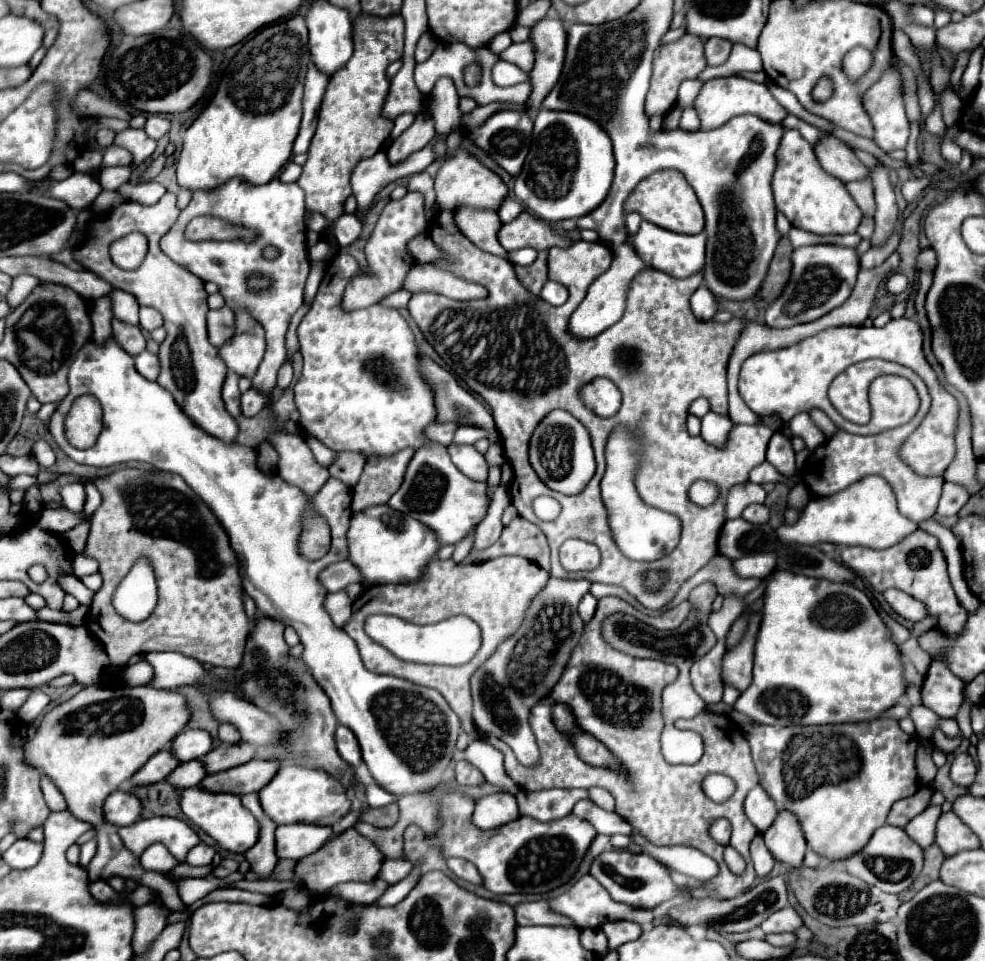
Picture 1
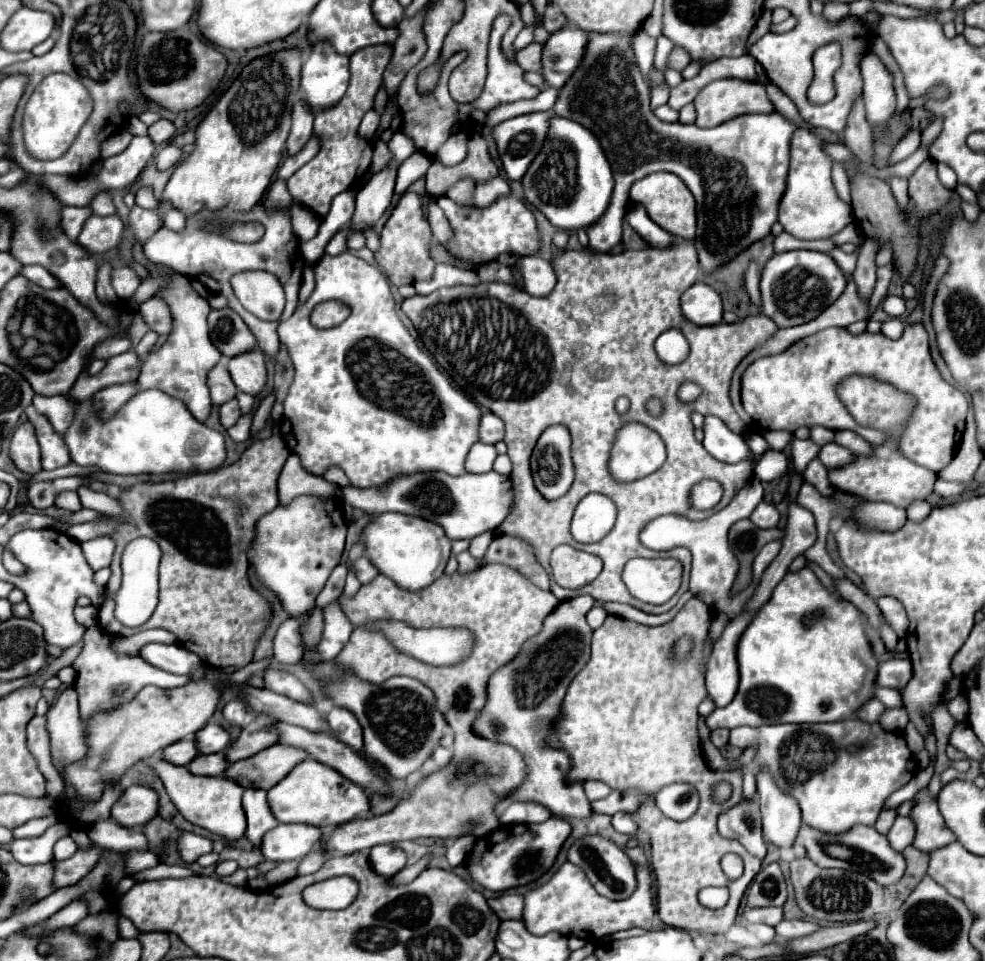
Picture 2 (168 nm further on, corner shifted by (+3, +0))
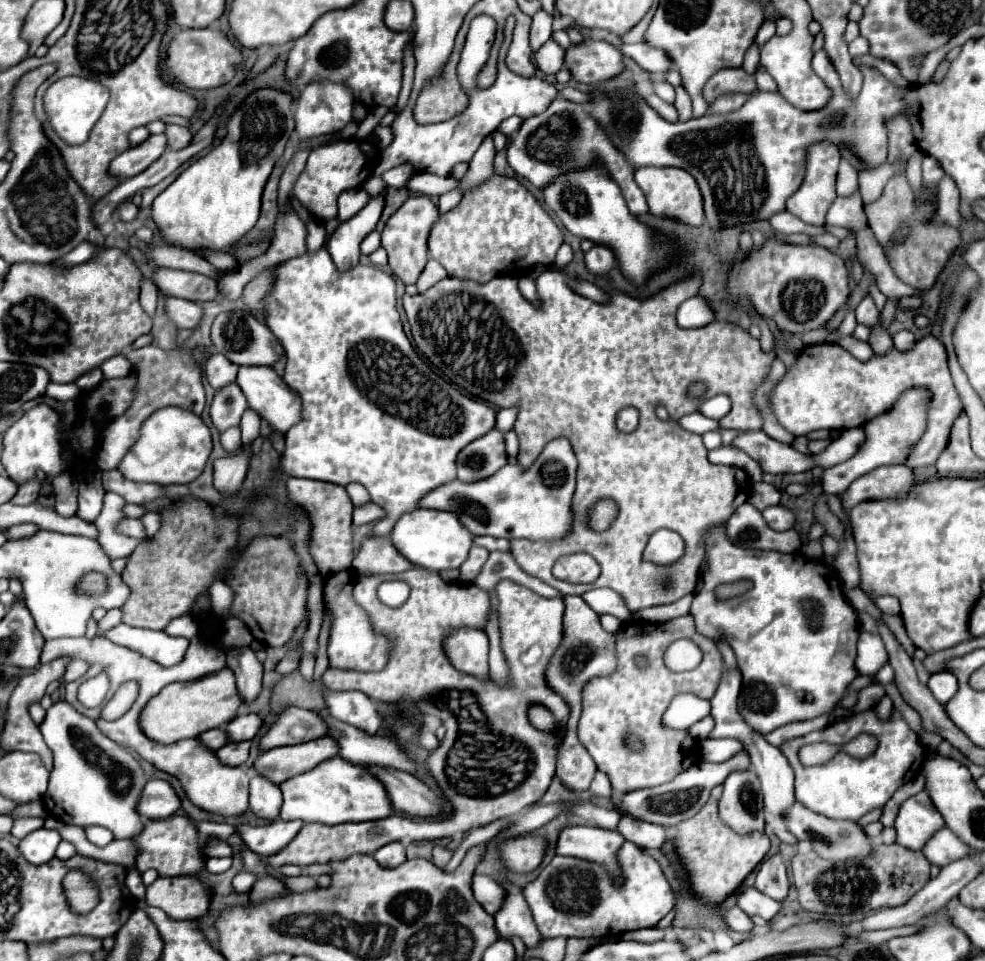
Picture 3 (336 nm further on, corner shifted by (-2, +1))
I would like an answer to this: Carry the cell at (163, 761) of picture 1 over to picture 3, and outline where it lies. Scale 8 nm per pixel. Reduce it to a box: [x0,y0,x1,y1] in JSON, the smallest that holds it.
[199,728,229,752]

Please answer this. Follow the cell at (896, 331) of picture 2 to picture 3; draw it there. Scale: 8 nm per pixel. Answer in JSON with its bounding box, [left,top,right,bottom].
[893,330,915,352]

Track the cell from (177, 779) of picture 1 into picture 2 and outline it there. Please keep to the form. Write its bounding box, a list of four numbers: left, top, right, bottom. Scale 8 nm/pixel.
[186,753,226,775]

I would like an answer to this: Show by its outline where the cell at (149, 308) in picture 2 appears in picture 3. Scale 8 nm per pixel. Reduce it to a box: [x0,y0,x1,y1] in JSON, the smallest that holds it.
[167,298,203,328]

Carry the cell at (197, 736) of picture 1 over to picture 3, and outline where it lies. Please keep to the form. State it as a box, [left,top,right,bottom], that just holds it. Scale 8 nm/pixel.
[225,714,263,742]

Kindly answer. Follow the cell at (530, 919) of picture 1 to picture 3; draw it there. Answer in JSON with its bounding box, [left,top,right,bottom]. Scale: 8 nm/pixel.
[471,874,503,914]

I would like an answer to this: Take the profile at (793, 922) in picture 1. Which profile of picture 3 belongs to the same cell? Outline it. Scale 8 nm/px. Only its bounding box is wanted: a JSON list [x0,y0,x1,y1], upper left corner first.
[737,886,781,920]

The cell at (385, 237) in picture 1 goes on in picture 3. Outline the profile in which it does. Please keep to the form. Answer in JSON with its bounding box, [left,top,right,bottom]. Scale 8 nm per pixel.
[381,196,439,284]

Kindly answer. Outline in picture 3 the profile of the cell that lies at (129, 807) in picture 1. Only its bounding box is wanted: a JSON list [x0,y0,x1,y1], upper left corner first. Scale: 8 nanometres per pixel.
[139,780,181,820]

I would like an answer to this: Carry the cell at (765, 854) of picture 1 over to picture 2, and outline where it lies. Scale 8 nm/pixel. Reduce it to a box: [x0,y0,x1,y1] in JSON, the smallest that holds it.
[718,799,766,859]

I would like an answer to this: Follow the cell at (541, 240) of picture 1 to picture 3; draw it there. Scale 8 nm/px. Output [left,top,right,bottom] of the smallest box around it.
[427,174,563,282]

